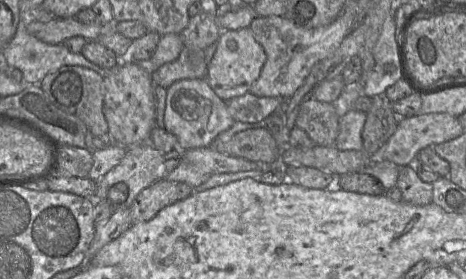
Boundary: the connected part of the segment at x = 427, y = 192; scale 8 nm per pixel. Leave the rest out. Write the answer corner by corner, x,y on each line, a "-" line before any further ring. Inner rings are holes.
413,166
400,168
397,186
401,190
402,201
406,203
416,206
432,203
432,184
421,180

